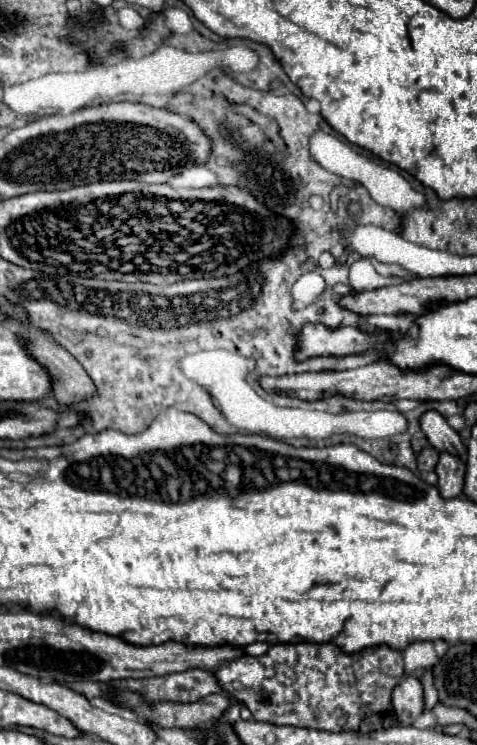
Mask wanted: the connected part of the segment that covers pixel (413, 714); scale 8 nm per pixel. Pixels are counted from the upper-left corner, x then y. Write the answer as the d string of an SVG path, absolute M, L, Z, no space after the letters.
M403 678L393 690L393 714L401 724L413 724L423 712L423 686L417 678Z

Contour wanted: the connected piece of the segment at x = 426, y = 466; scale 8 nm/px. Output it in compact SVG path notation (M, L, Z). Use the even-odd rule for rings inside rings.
M433 446L423 448L421 454L417 456L419 470L421 470L421 472L431 472L431 470L437 466L437 460L439 460L439 452L437 452Z

